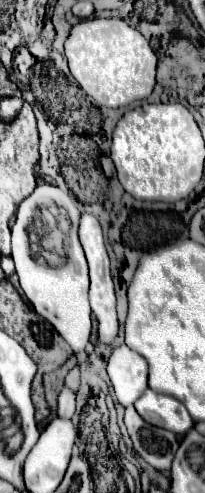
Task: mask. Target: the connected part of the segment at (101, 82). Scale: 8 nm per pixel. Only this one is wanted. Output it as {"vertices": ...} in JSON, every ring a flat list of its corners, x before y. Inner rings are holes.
{"vertices":[[92,18,72,26,64,42,70,74,80,80,80,88,98,104,108,108,128,106,150,96,156,84,156,54,148,40,120,18]]}

